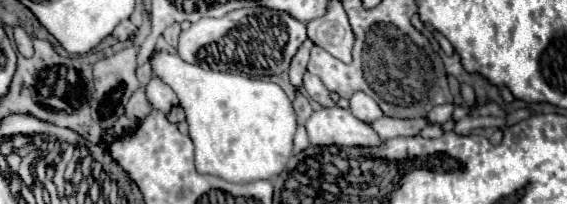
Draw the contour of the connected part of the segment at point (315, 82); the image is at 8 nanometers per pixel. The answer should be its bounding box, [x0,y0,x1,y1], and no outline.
[303,73,335,107]

